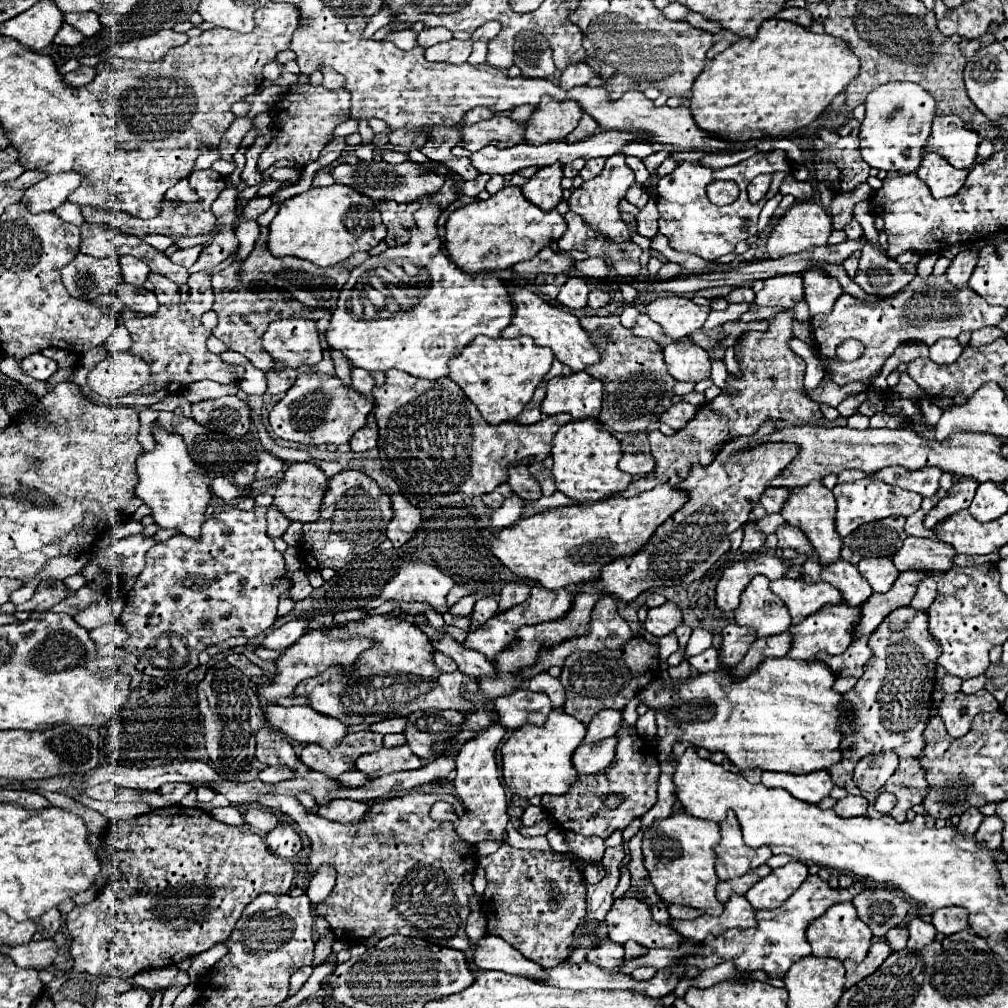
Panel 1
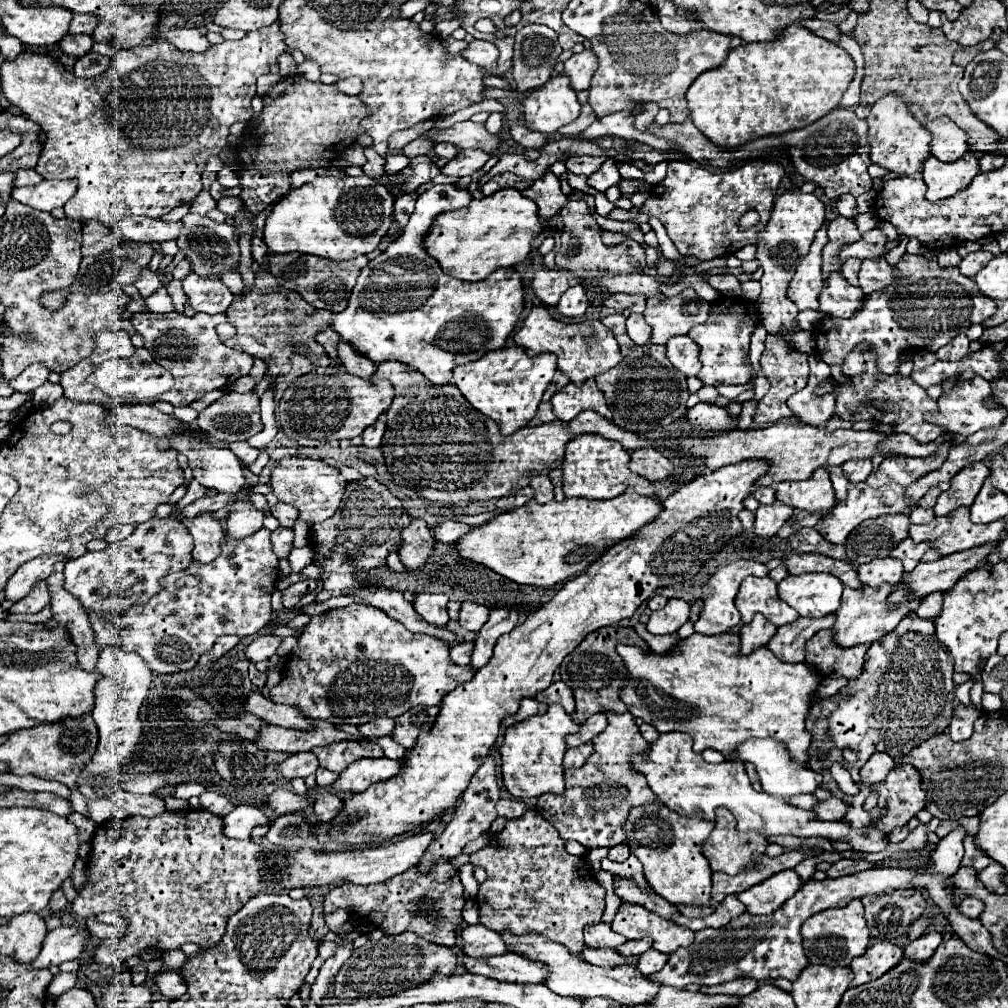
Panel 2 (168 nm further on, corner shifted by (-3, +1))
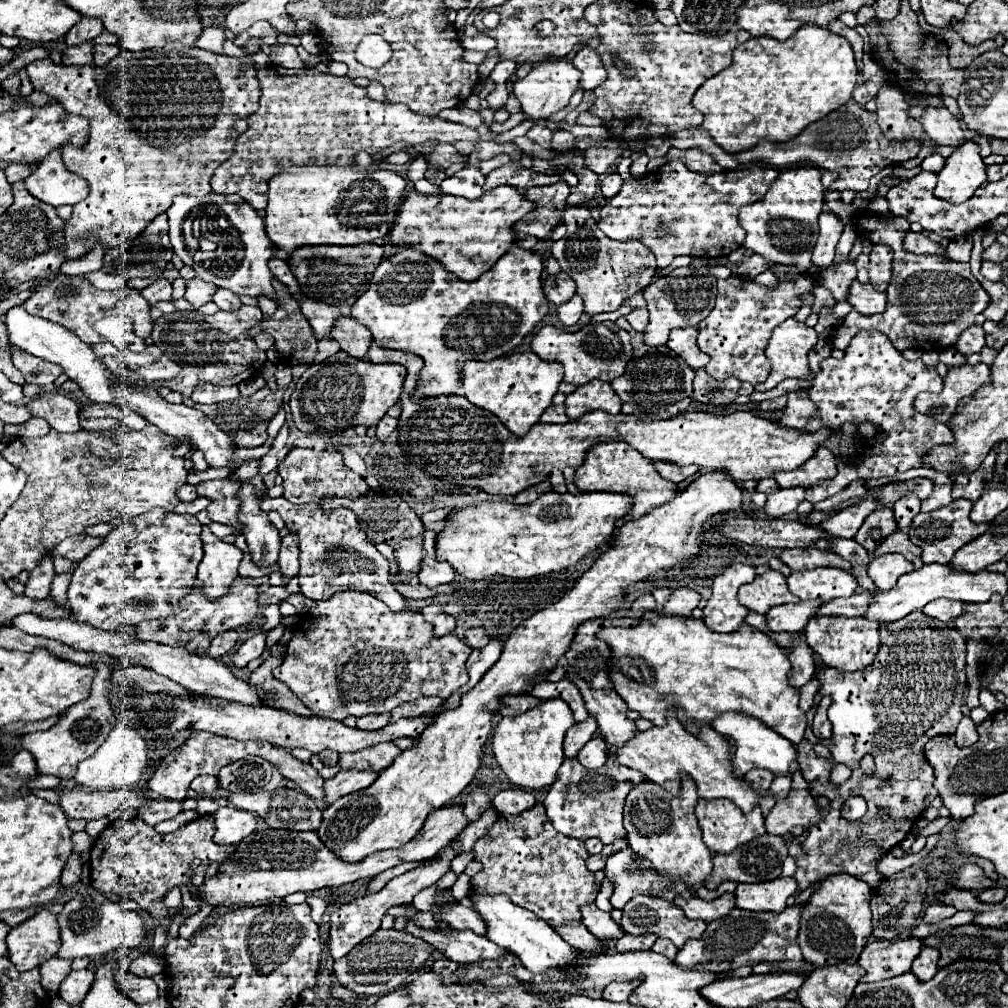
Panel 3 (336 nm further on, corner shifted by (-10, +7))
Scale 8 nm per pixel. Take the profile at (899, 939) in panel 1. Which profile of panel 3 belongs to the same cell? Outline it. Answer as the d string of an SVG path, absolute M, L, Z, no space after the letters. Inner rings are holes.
M930 904L924 912L924 922L926 924L938 924L940 920L944 918L950 918L956 914L956 908L954 906L946 906L946 904Z

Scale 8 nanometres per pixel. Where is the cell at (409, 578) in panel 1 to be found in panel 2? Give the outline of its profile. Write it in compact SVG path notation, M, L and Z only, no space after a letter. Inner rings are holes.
M415 592L413 608L427 620L433 622L435 626L445 626L449 622L447 616L447 594L433 594L433 592Z

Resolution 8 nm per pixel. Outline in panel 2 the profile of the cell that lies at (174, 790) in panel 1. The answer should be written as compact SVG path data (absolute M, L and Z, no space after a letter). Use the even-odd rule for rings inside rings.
M177 784L175 790L173 790L173 798L183 798L183 800L189 800L191 796L201 796L205 792L205 786L203 784Z

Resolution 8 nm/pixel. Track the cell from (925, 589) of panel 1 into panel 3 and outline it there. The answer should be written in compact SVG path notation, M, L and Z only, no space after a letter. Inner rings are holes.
M940 598L940 600L932 600L932 604L926 604L922 608L922 612L930 618L936 618L940 622L950 622L958 616L962 616L964 612L964 604L958 600L948 600L948 598Z

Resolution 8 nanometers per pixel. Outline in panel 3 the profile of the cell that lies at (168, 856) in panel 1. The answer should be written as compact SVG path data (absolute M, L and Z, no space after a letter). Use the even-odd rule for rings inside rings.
M212 816L196 818L194 822L182 826L172 834L158 834L152 826L144 824L140 818L134 820L118 820L112 822L94 842L90 852L90 880L92 886L100 892L112 892L118 896L132 898L146 910L152 918L164 920L174 918L178 910L168 910L164 906L164 894L172 886L190 884L192 870L190 864L194 858L200 858L204 864L212 860L222 862L234 852L234 846L212 844L214 820ZM170 846L170 848L168 848Z

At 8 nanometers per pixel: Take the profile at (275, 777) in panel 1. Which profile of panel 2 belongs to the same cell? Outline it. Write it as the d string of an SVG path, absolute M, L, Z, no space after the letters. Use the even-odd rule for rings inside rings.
M301 752L301 754L291 754L287 756L281 764L279 764L279 774L285 780L293 780L293 778L307 778L309 774L313 774L319 768L317 758L311 752Z

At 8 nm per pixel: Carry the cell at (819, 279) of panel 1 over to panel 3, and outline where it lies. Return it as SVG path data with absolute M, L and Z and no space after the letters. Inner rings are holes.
M854 280L850 286L848 302L860 314L880 314L886 310L886 292L878 292L872 288L872 284L860 284L858 280Z

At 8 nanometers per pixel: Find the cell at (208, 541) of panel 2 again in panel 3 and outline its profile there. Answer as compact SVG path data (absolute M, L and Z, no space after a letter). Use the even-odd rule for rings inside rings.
M208 526L202 528L202 542L204 558L198 566L198 582L208 600L218 600L230 592L230 586L238 578L236 570L242 560L242 550L216 538Z

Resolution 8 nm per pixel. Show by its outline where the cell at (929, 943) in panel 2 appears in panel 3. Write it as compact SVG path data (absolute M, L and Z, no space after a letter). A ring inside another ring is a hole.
M922 948L920 956L912 962L912 974L920 982L928 982L930 978L934 978L938 972L938 956L940 952L936 952L936 948Z

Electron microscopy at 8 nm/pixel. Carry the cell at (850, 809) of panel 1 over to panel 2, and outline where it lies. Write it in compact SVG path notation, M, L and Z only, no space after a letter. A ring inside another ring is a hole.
M829 798L829 800L823 800L821 804L817 804L815 806L815 812L817 812L817 818L825 818L825 820L841 820L845 814L847 814L847 810L849 810L851 806L847 804L847 802L843 802L843 800L839 800L839 798Z

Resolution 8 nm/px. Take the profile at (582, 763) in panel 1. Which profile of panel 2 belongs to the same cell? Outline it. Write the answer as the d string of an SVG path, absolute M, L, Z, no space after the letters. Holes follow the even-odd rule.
M589 742L589 744L583 744L583 746L579 746L579 748L569 748L567 752L565 752L565 760L563 760L563 766L565 768L579 768L579 766L583 766L585 764L585 760L589 758L593 754L593 744Z

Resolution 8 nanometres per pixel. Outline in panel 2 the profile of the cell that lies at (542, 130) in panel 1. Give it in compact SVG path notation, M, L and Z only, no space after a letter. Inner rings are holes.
M559 74L527 96L521 108L529 130L553 136L561 126L577 120L581 104L577 102L575 90L569 86L569 78Z

